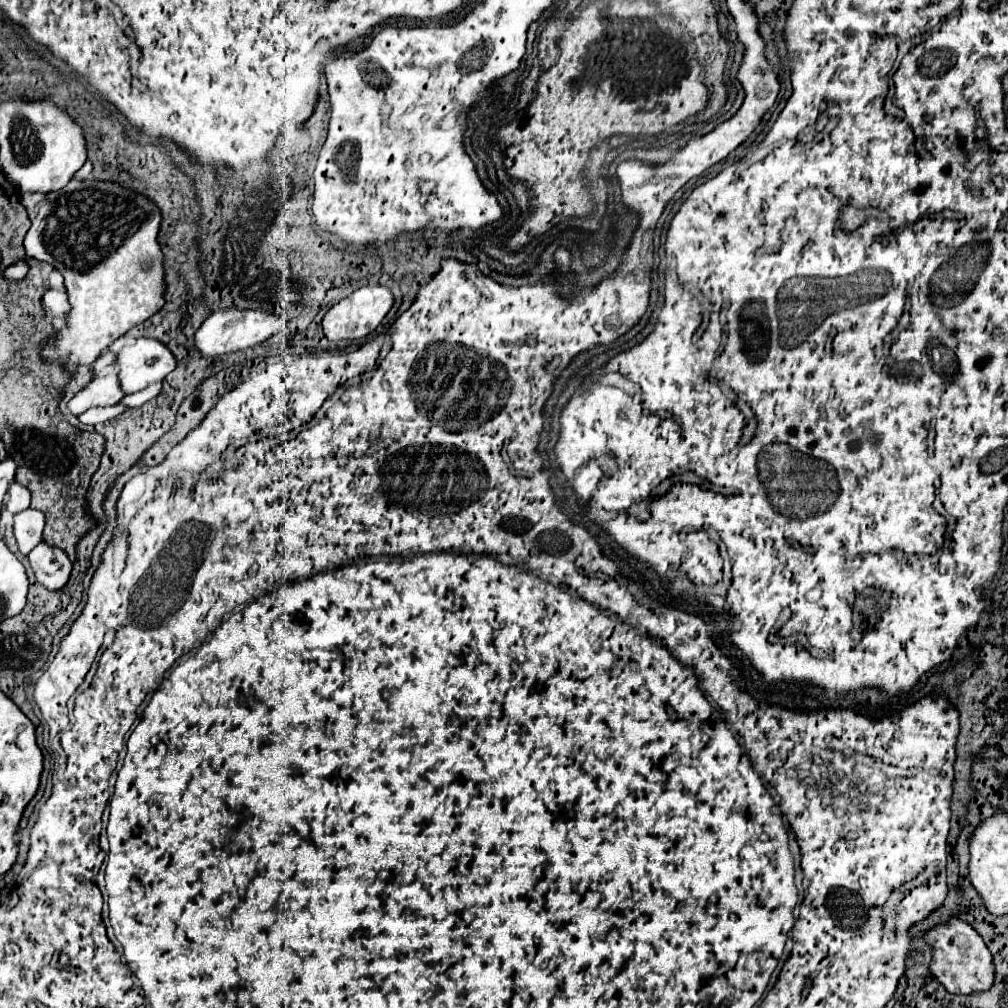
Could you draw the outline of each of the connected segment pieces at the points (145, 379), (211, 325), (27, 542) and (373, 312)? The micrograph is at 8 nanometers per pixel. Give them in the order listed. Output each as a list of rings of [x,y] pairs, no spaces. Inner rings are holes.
[[[137,339],[135,345],[123,347],[117,357],[119,379],[125,393],[135,393],[151,383],[163,381],[175,367],[177,361],[169,347],[157,339]]]
[[[219,309],[211,313],[205,319],[205,323],[199,327],[199,331],[195,333],[195,345],[203,355],[217,357],[223,353],[243,351],[257,343],[263,343],[283,327],[285,327],[285,319],[265,309]]]
[[[25,509],[15,515],[15,537],[23,555],[29,555],[31,549],[43,541],[44,527],[45,515],[37,509]]]
[[[365,285],[333,305],[325,317],[323,317],[323,331],[327,339],[331,341],[341,341],[341,339],[359,339],[375,331],[375,327],[383,321],[383,317],[389,313],[393,307],[393,295],[385,285]]]

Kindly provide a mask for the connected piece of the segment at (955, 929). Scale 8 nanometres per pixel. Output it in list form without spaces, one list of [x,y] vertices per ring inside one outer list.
[[[953,917],[949,923],[939,925],[925,933],[925,943],[931,947],[933,957],[929,969],[933,977],[955,995],[971,995],[975,991],[989,991],[995,983],[995,967],[993,957],[973,927],[959,917]]]

